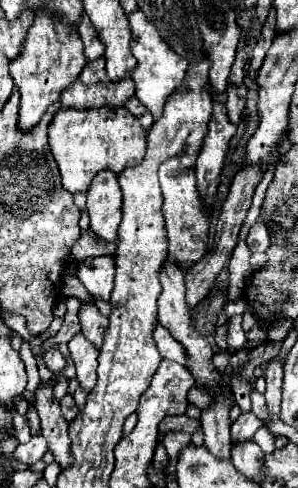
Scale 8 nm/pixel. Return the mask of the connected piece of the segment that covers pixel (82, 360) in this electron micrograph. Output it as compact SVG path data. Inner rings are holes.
M77 335L69 341L69 351L71 351L71 359L77 367L77 381L79 387L89 393L97 381L97 355L99 351L83 337Z

